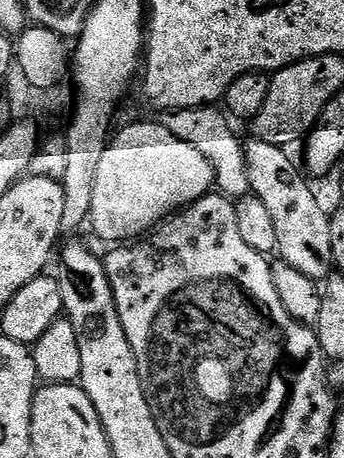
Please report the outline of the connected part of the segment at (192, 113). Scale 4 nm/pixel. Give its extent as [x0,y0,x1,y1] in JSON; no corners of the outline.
[161,105,249,201]

